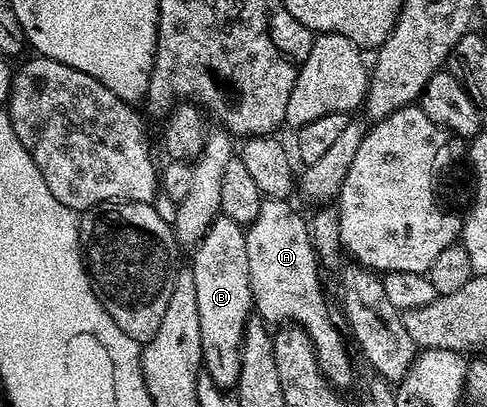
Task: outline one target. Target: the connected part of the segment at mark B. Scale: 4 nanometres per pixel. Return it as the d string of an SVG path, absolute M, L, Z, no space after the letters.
M225 215L216 216L203 239L195 245L195 261L189 264L197 282L197 314L201 314L203 368L216 386L231 390L239 383L241 346L247 317L252 315L249 290L249 254L245 254L247 234L244 225Z

